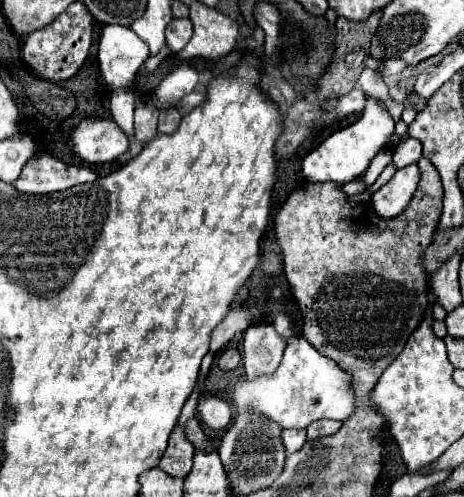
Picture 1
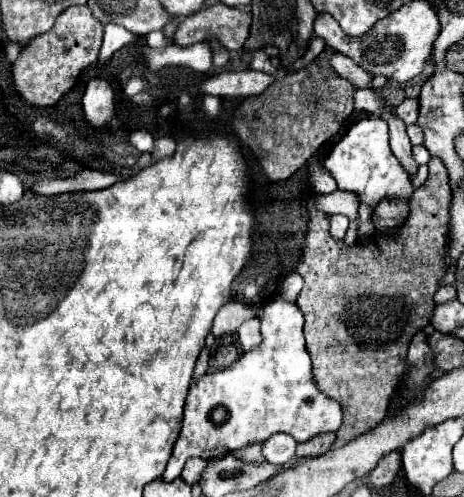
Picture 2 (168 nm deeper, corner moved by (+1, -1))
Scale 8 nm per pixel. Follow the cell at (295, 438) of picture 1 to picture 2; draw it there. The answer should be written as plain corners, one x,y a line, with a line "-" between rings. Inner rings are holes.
273,434
265,444
263,444
263,456
267,462
273,464
287,464
295,456
297,440
289,434

